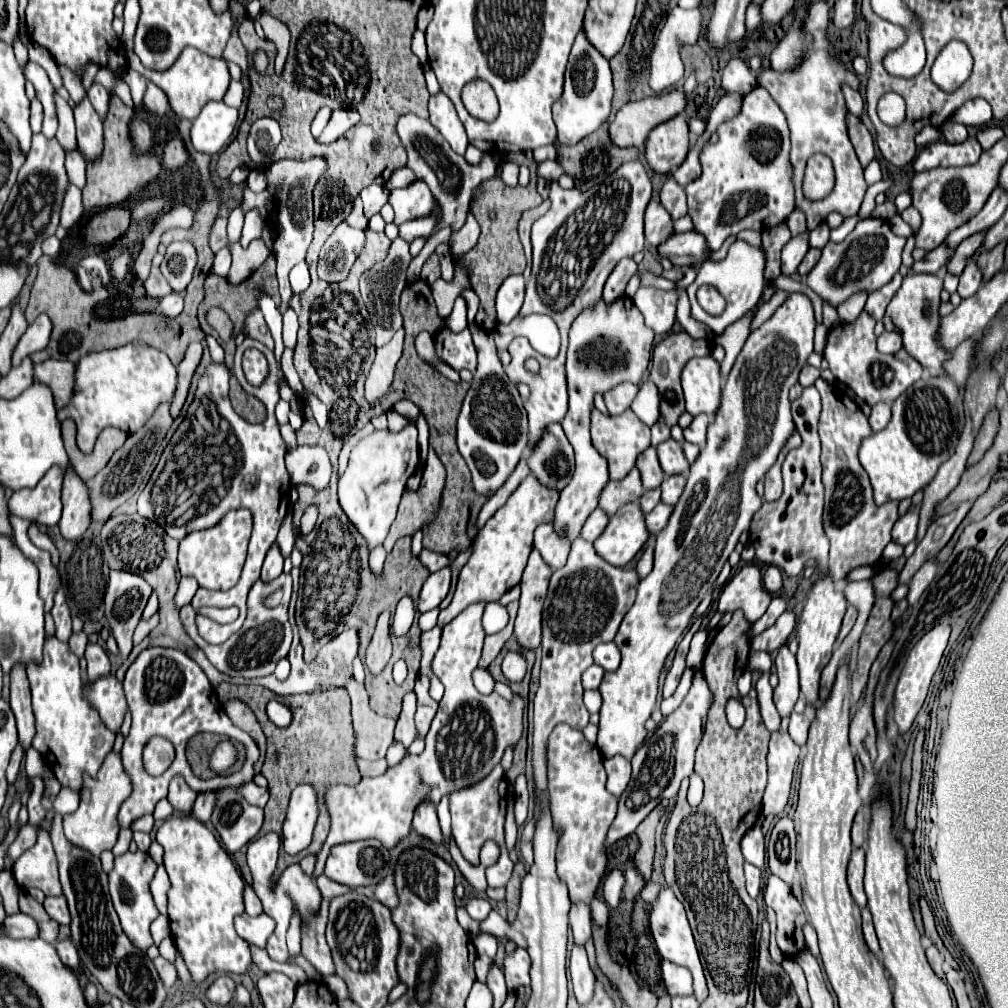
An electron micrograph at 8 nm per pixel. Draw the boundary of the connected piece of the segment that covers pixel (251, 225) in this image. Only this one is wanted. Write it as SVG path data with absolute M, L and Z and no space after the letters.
M253 209L251 218L244 219L242 238L240 238L242 246L248 246L248 244L250 244L250 240L260 238L262 236L264 224L263 219L260 217L260 212L257 209Z

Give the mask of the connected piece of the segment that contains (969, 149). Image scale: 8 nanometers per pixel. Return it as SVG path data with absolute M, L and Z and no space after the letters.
M970 136L962 144L948 144L948 142L932 142L924 146L916 160L912 162L914 172L924 172L936 166L966 166L978 162L982 148L974 136Z

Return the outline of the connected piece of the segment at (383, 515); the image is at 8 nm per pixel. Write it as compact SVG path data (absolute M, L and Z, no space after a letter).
M406 426L400 432L374 430L362 438L348 460L344 474L338 480L338 500L350 522L366 538L368 546L374 548L384 542L390 524L396 518L396 510L406 486L406 480L416 472L420 464L418 456L418 432L416 426Z

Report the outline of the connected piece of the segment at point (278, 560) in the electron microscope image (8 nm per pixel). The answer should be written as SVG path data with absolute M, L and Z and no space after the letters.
M274 542L272 544L272 548L268 550L268 554L266 554L266 560L264 560L264 566L262 566L262 580L274 580L274 578L278 578L280 574L282 574L282 566L284 566L284 558L282 558L282 554L280 554L280 548L278 548L278 544Z

